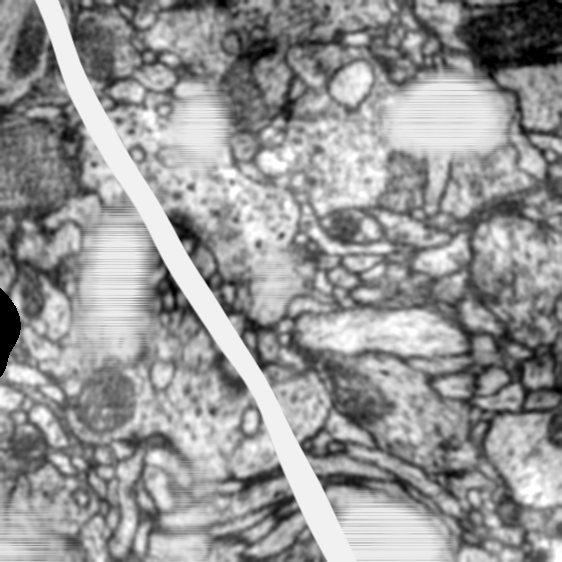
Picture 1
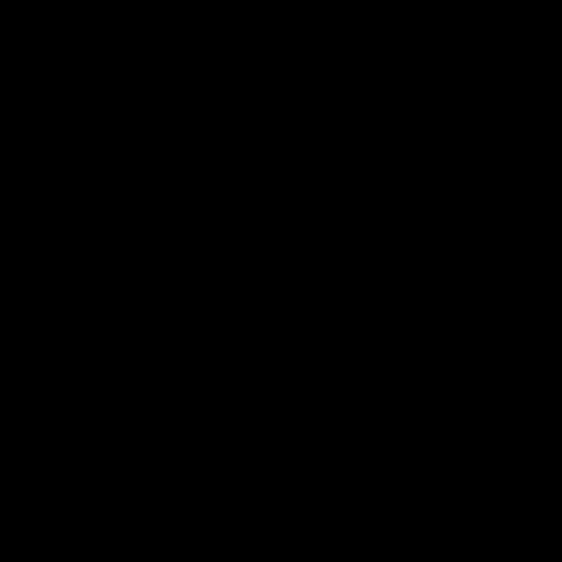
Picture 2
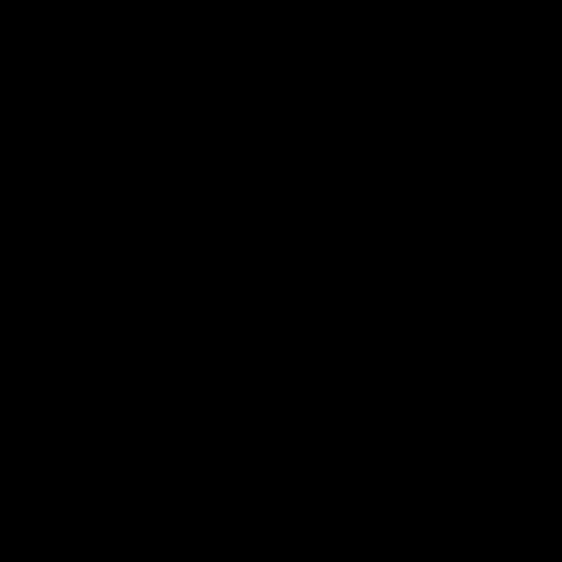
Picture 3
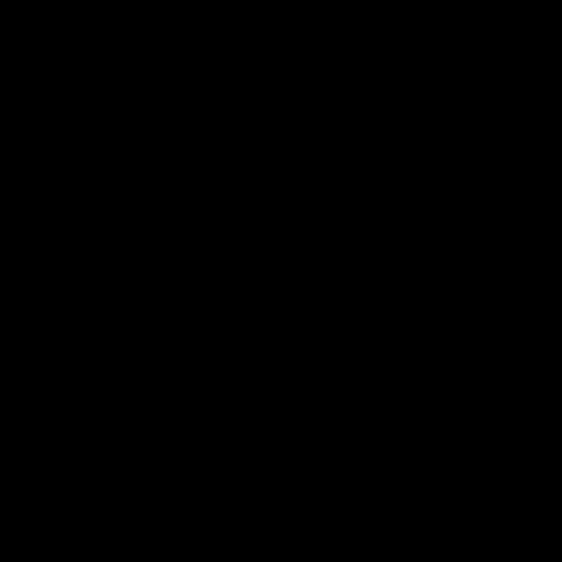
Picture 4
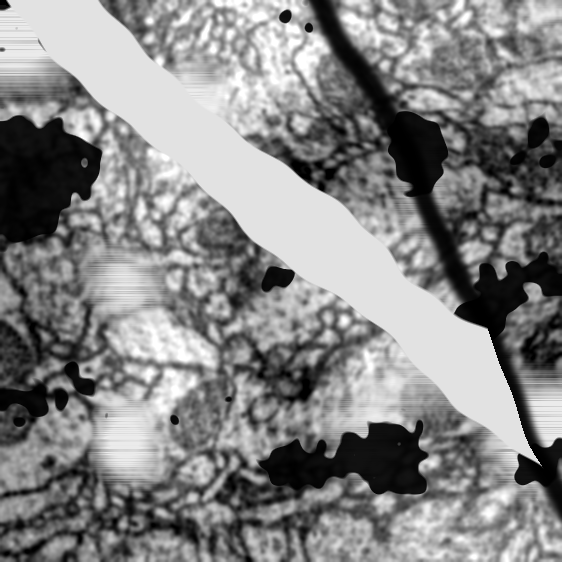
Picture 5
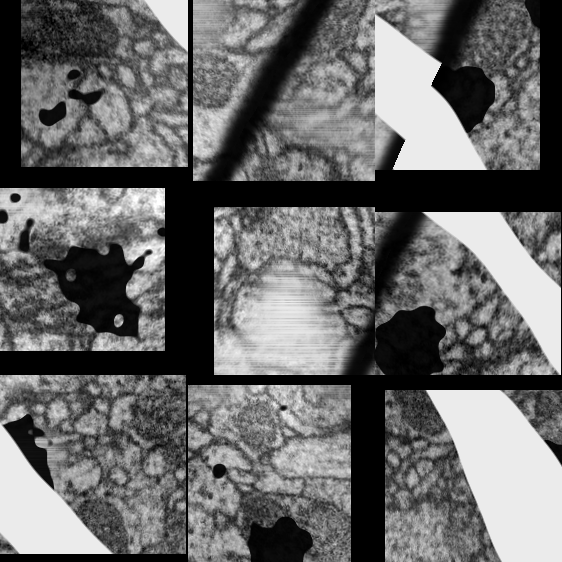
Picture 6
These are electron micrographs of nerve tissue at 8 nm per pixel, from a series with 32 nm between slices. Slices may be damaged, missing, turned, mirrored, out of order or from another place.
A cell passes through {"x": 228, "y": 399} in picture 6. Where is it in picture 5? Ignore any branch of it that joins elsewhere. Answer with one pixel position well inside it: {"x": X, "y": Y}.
{"x": 450, "y": 62}

